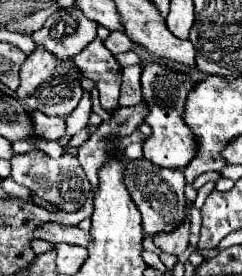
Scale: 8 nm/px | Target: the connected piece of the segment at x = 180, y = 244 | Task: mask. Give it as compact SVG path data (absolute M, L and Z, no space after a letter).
M186 220L182 226L178 226L178 230L174 230L174 234L158 234L158 236L154 236L154 244L166 254L180 256L188 248L188 234L190 234L188 230L190 230L190 224Z

